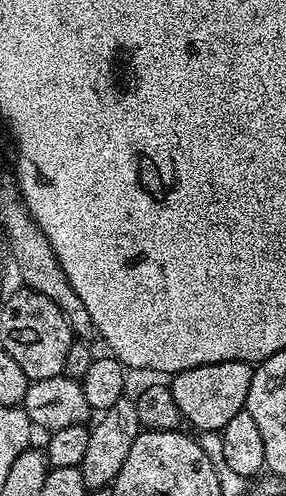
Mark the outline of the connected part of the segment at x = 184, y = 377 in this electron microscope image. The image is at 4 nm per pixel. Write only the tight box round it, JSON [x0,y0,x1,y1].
[169,359,253,432]

